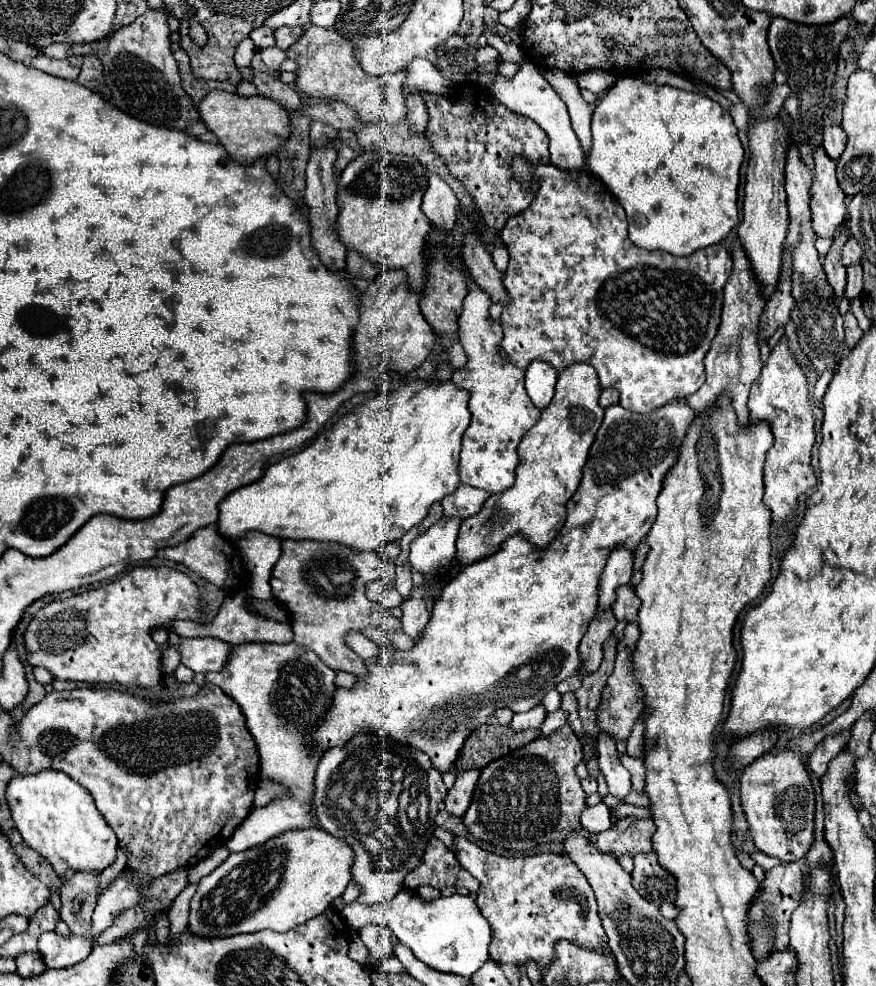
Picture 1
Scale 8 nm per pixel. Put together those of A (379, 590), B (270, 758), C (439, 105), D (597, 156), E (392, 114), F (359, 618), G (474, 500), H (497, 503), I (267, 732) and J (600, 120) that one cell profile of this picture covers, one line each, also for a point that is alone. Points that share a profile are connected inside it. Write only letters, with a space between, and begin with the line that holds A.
A
B I
C
D J
E
F
G
H

